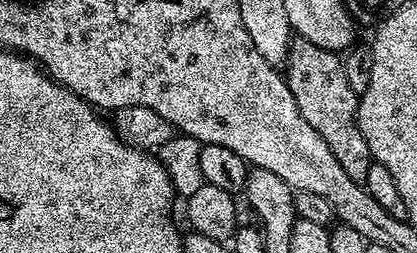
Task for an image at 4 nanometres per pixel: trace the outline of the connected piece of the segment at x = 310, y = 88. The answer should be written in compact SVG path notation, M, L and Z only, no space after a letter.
M299 37L293 38L288 46L286 60L286 78L290 93L294 93L294 101L298 101L298 109L310 125L314 125L314 133L330 145L330 153L338 157L338 165L346 169L350 181L363 183L366 172L370 170L373 157L366 145L366 137L358 129L356 105L358 92L350 89L350 81L346 81L346 69L343 58L337 52L327 51L311 41Z

